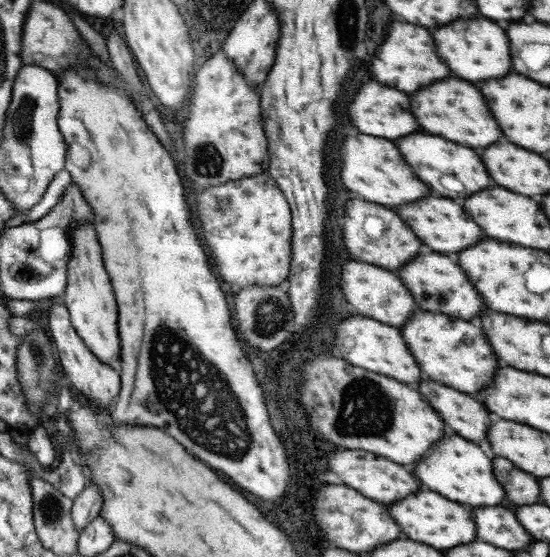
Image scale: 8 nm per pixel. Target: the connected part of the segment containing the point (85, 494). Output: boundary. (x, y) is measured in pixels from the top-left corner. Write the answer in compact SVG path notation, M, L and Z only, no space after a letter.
M88 483L85 488L72 499L71 519L74 530L80 533L87 524L92 522L102 505L102 496L99 494L99 487L95 483Z

